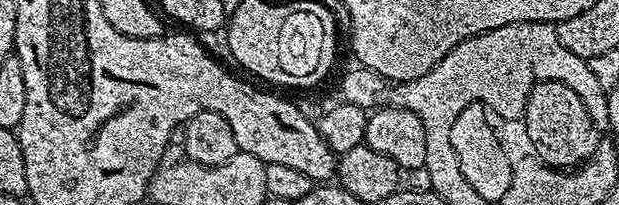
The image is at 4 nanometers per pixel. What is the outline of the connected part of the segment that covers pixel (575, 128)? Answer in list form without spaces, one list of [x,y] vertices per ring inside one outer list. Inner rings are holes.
[[[561,81],[537,82],[528,94],[527,104],[521,115],[525,134],[535,152],[534,157],[553,169],[570,170],[580,166],[597,150],[600,145],[600,131],[590,118],[590,113],[583,105],[583,100]]]

